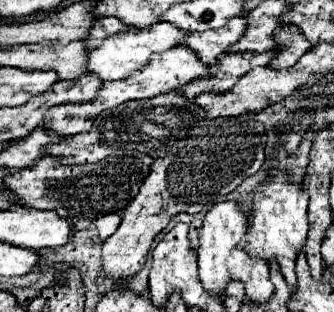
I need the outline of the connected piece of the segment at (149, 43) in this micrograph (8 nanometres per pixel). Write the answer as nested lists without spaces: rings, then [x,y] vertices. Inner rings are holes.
[[[155,23],[153,27],[141,29],[139,33],[117,33],[103,41],[101,47],[93,49],[89,53],[89,71],[95,73],[103,81],[115,81],[115,79],[127,79],[133,71],[139,71],[139,67],[145,67],[149,63],[149,57],[153,53],[169,51],[187,37],[187,31],[179,31],[179,27],[173,27],[173,23]]]

